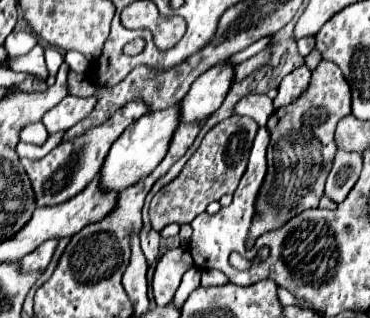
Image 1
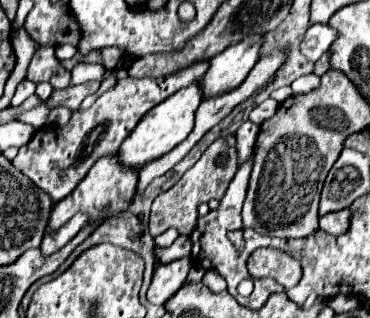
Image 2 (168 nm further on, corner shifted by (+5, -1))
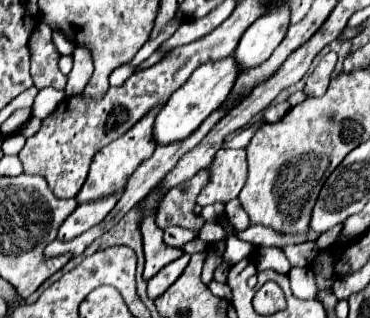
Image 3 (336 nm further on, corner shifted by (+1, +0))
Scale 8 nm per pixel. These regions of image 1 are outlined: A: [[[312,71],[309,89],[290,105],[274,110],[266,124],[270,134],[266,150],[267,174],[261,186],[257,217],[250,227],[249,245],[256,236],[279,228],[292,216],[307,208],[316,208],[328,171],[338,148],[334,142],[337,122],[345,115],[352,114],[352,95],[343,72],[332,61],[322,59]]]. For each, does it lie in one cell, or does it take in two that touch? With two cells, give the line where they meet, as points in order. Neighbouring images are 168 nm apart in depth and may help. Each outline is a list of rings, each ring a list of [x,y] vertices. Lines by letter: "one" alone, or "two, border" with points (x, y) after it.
A: one

